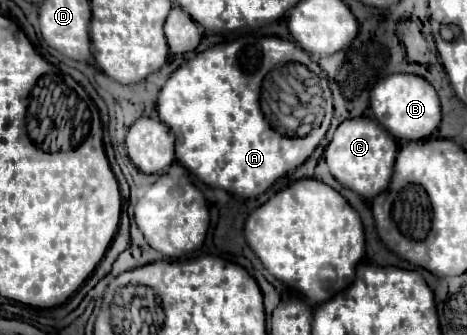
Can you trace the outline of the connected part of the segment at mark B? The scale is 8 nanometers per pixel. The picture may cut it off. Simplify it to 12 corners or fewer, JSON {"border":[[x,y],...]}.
{"border":[[409,73],[380,79],[375,119],[401,141],[425,139],[441,121],[437,91]]}

